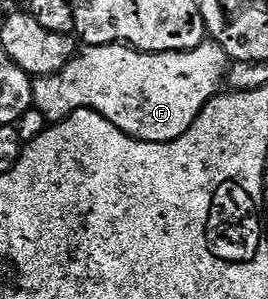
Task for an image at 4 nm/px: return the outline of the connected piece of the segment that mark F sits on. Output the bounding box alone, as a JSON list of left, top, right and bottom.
[33,42,231,144]

